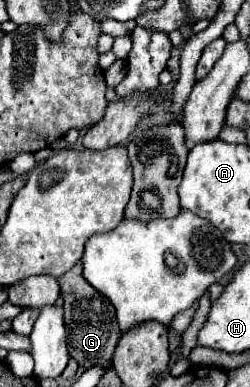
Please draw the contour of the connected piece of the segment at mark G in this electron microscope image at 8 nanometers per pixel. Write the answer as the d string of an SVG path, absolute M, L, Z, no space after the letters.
M77 263L71 271L67 271L57 281L61 285L63 301L65 301L65 327L69 335L69 355L85 369L93 365L103 365L105 369L109 369L115 345L121 337L121 329L115 317L115 307L109 303L107 297L103 297L85 281L85 277L81 275L81 263Z

